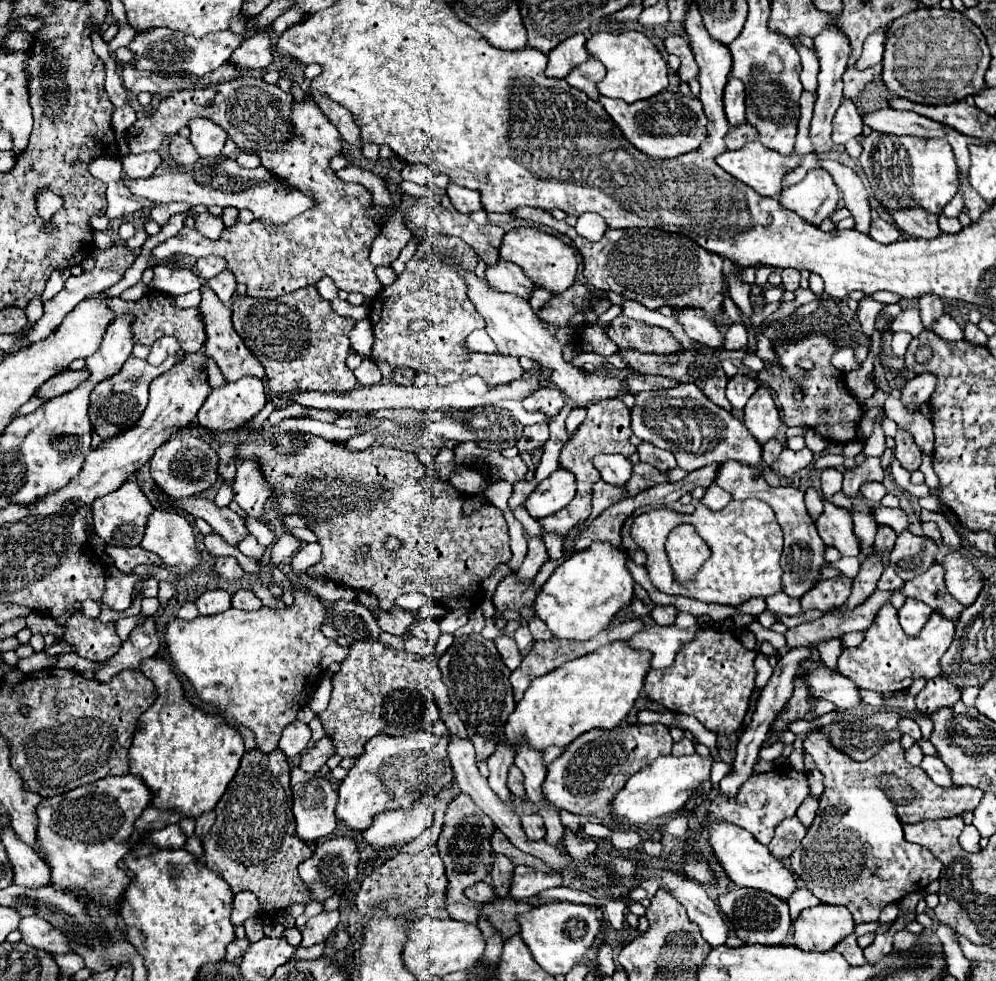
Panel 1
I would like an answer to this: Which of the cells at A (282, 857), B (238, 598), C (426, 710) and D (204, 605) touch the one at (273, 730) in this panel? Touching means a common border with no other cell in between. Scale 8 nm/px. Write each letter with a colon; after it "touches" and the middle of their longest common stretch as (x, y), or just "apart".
A: touches (266, 752)
B: touches (245, 609)
C: touches (346, 656)
D: touches (214, 614)

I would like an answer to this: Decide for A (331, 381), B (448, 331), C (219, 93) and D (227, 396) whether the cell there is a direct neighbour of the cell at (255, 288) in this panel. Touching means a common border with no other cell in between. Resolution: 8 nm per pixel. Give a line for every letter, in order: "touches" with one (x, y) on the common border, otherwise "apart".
A: touches (282, 294)
B: touches (377, 293)
C: touches (290, 138)
D: apart

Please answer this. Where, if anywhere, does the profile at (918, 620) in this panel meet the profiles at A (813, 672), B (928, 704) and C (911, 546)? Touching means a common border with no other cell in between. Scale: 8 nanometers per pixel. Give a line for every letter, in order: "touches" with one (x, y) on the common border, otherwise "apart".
A: apart
B: apart
C: apart

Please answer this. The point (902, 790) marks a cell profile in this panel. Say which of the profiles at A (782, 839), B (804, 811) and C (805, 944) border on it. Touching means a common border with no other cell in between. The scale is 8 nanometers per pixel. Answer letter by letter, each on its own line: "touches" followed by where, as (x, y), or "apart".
A: touches (798, 846)
B: touches (815, 813)
C: touches (843, 906)

